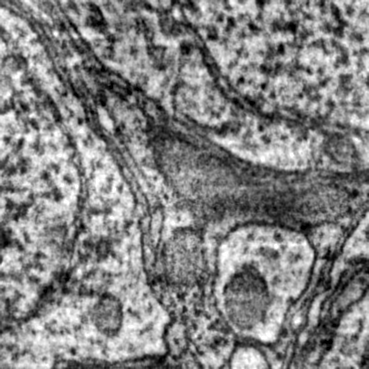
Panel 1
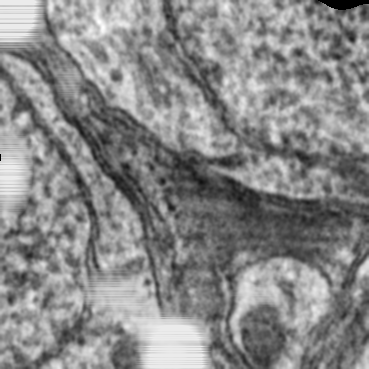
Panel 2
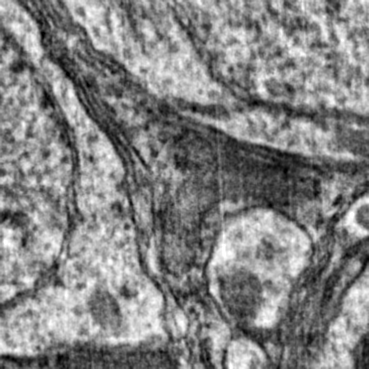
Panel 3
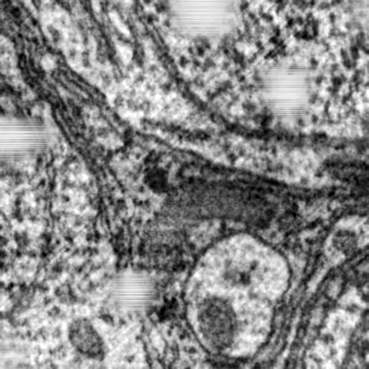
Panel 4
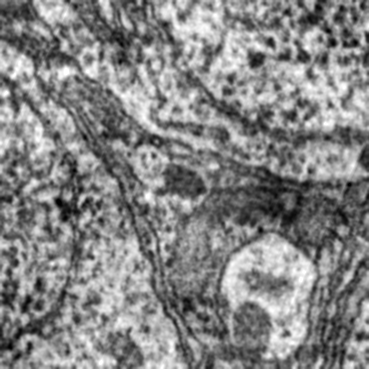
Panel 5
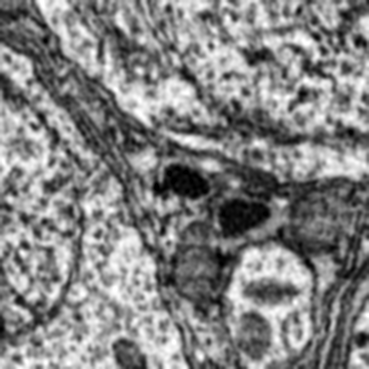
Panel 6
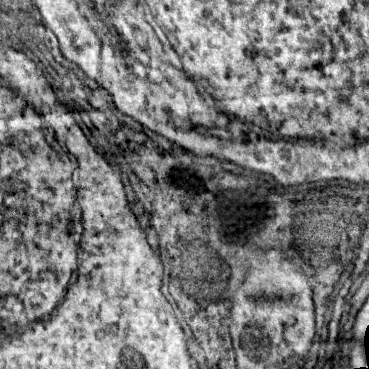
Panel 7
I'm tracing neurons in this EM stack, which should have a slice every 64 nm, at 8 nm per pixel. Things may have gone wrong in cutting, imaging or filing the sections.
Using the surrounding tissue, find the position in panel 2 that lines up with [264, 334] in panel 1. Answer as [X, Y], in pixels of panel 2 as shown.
[281, 364]

